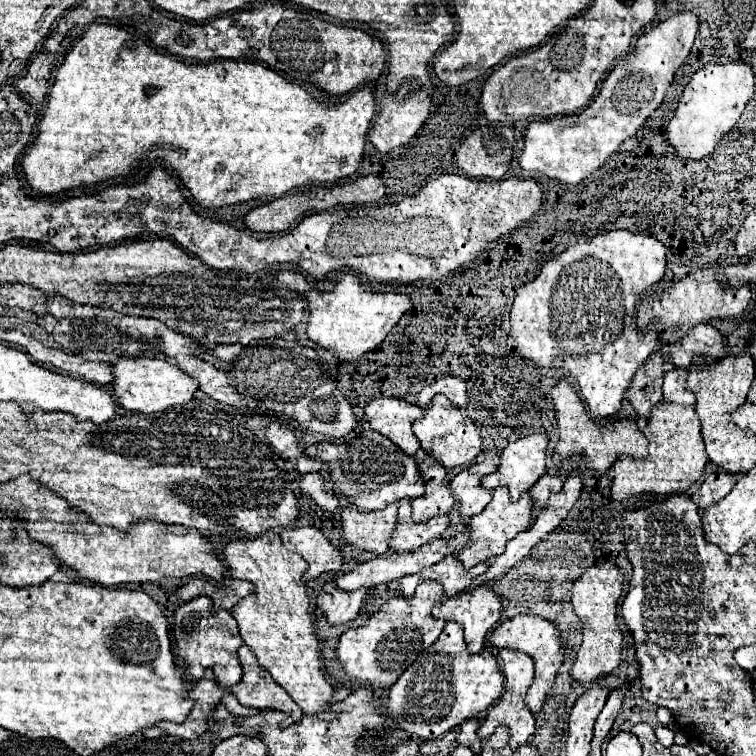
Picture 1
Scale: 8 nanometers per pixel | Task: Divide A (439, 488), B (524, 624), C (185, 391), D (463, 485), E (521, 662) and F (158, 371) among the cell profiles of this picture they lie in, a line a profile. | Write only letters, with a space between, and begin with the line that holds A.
A
B
C F
D
E

